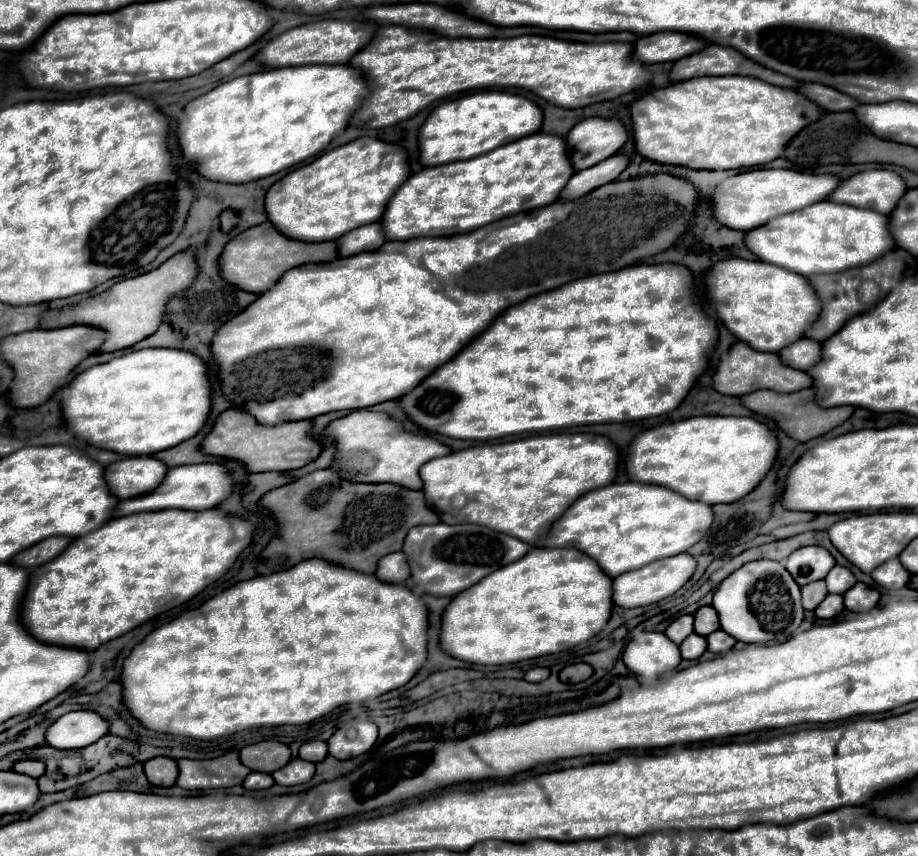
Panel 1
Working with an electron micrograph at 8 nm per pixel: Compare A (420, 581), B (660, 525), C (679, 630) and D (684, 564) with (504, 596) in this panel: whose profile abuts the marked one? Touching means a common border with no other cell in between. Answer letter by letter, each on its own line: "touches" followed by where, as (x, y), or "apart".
A: touches (490, 573)
B: touches (578, 551)
C: apart
D: touches (610, 593)

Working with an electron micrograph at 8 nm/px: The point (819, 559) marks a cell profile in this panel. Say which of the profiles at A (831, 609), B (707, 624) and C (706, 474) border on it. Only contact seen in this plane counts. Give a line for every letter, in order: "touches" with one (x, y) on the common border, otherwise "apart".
A: apart
B: apart
C: apart

